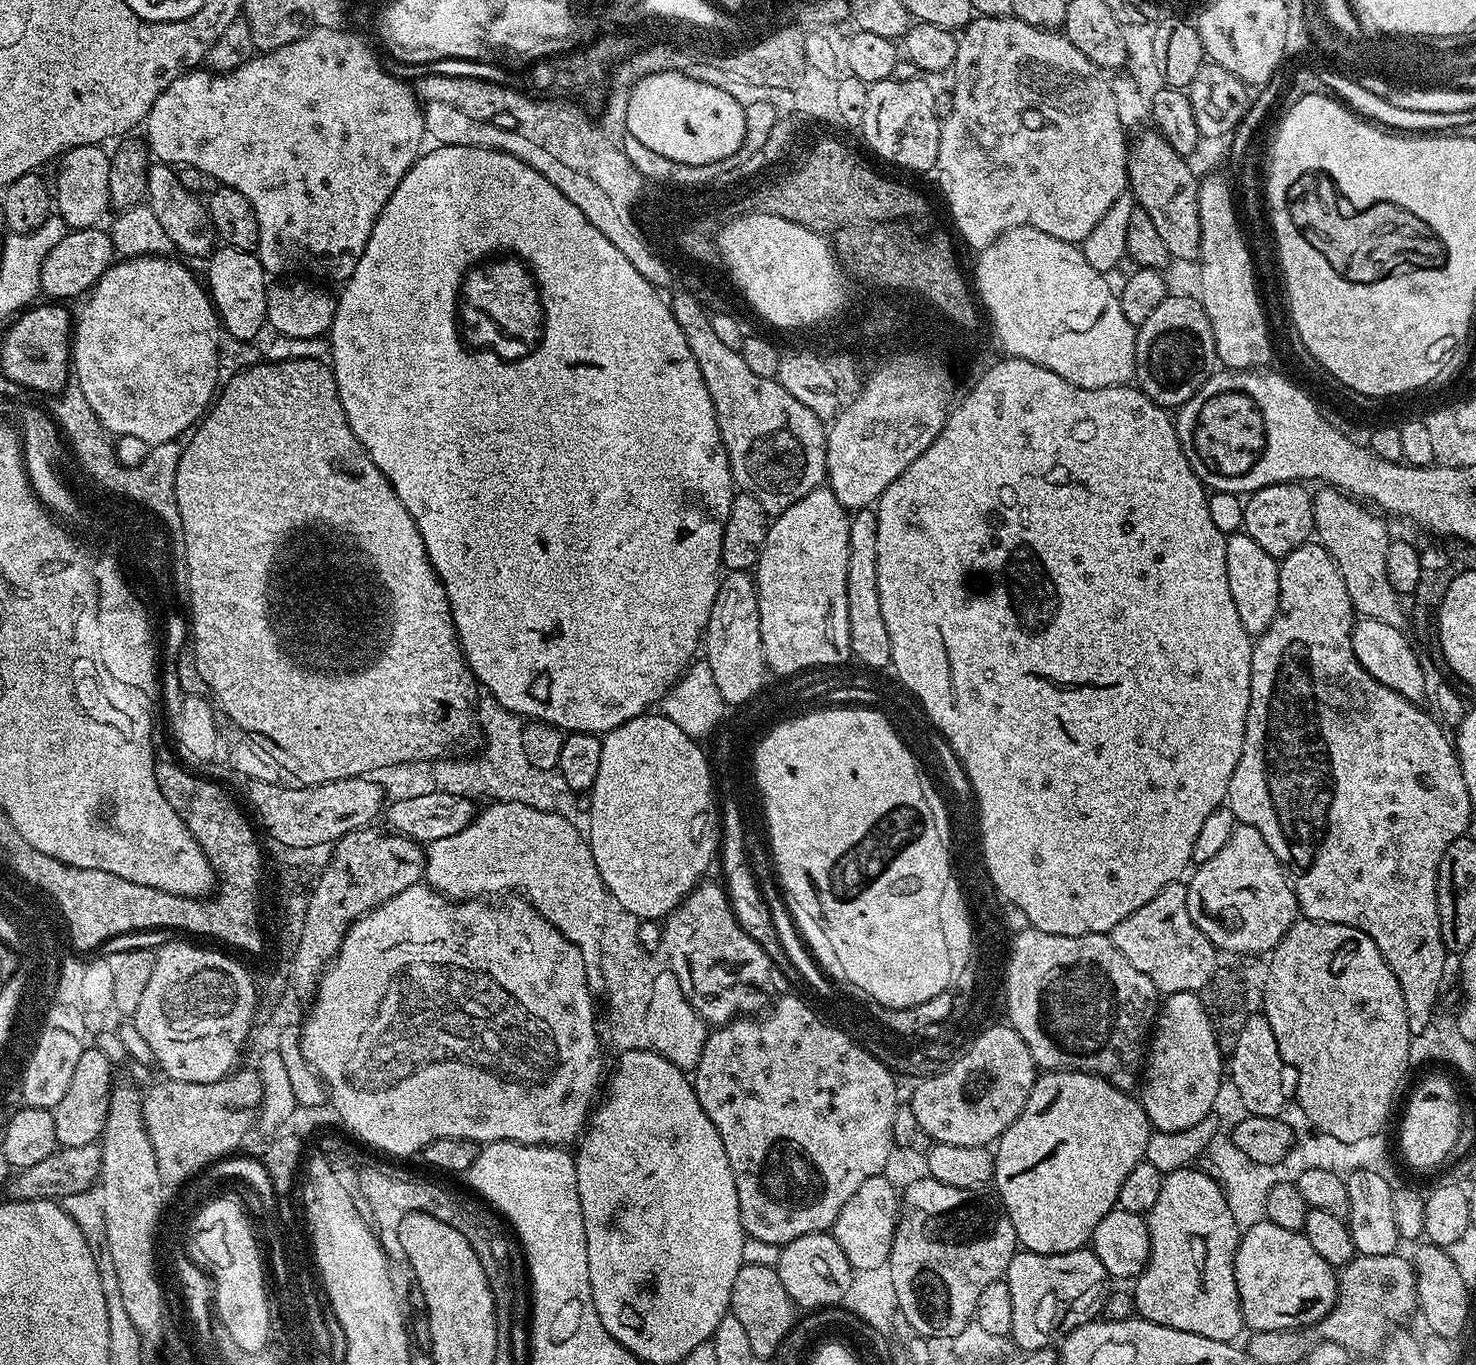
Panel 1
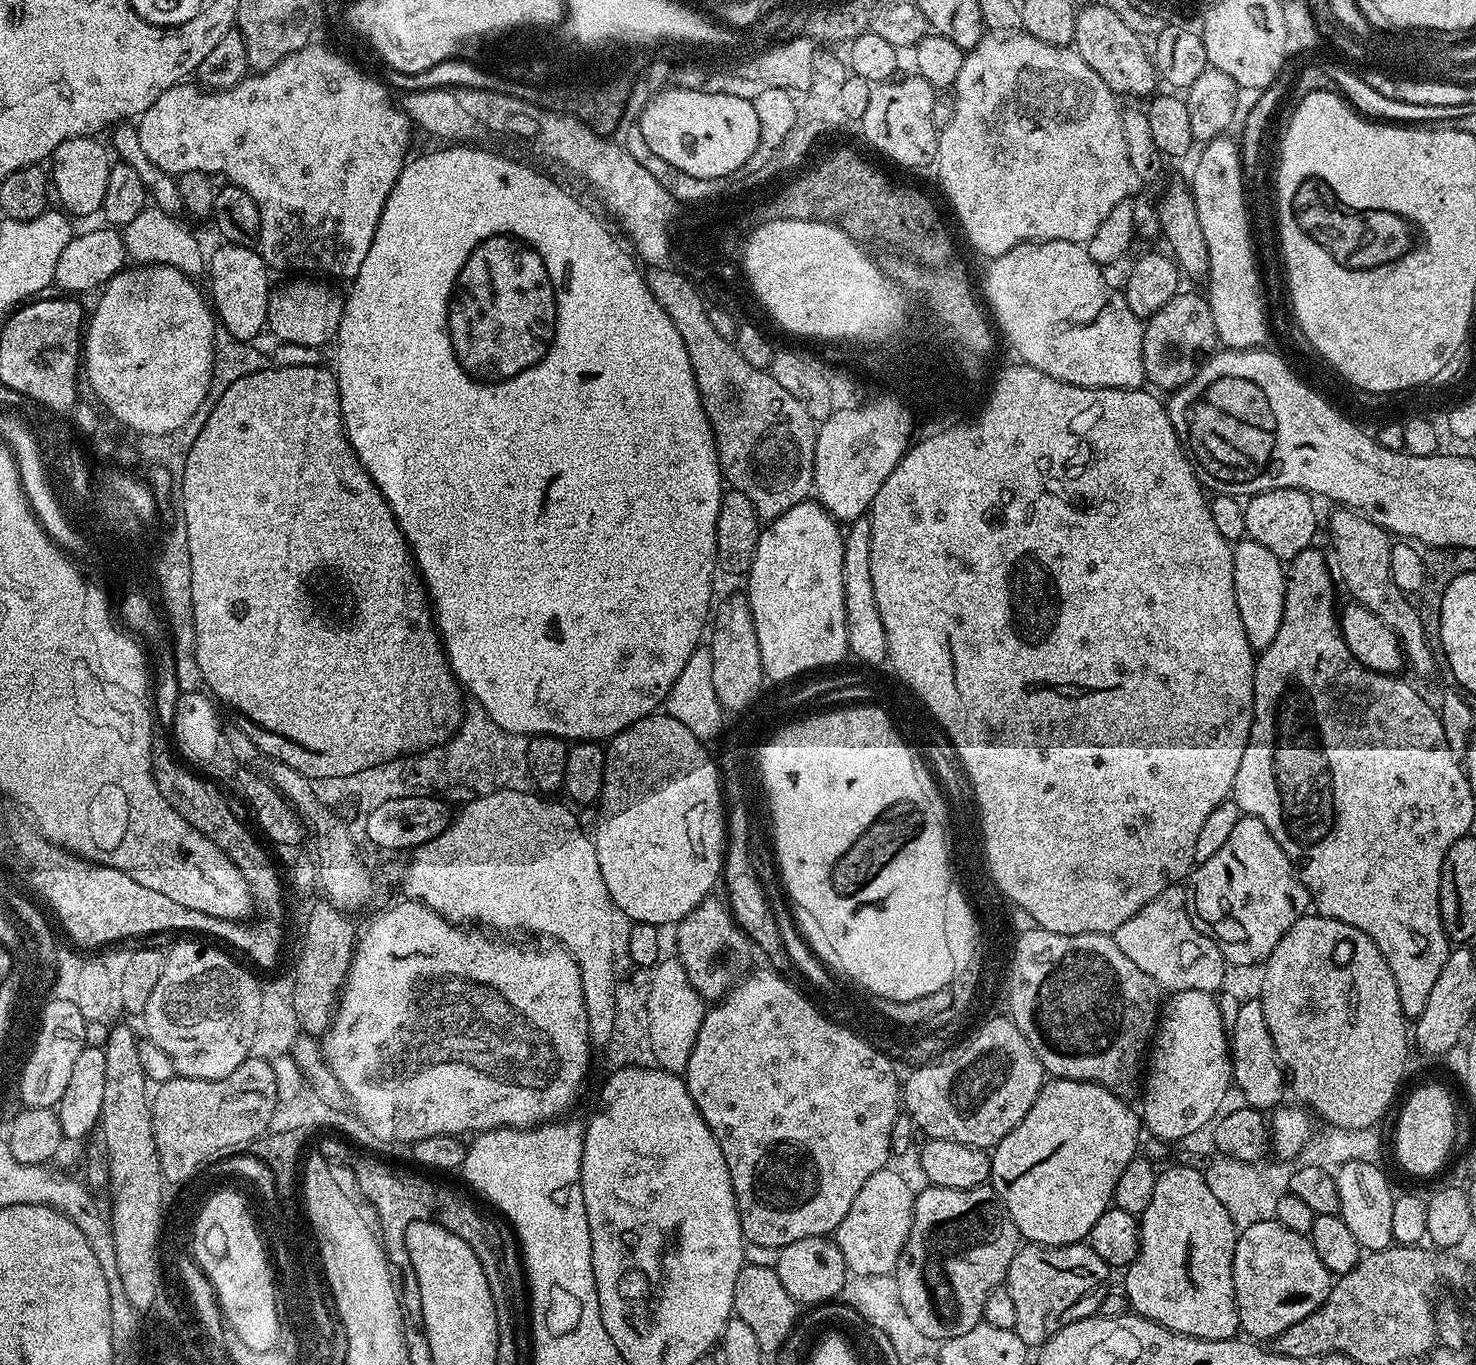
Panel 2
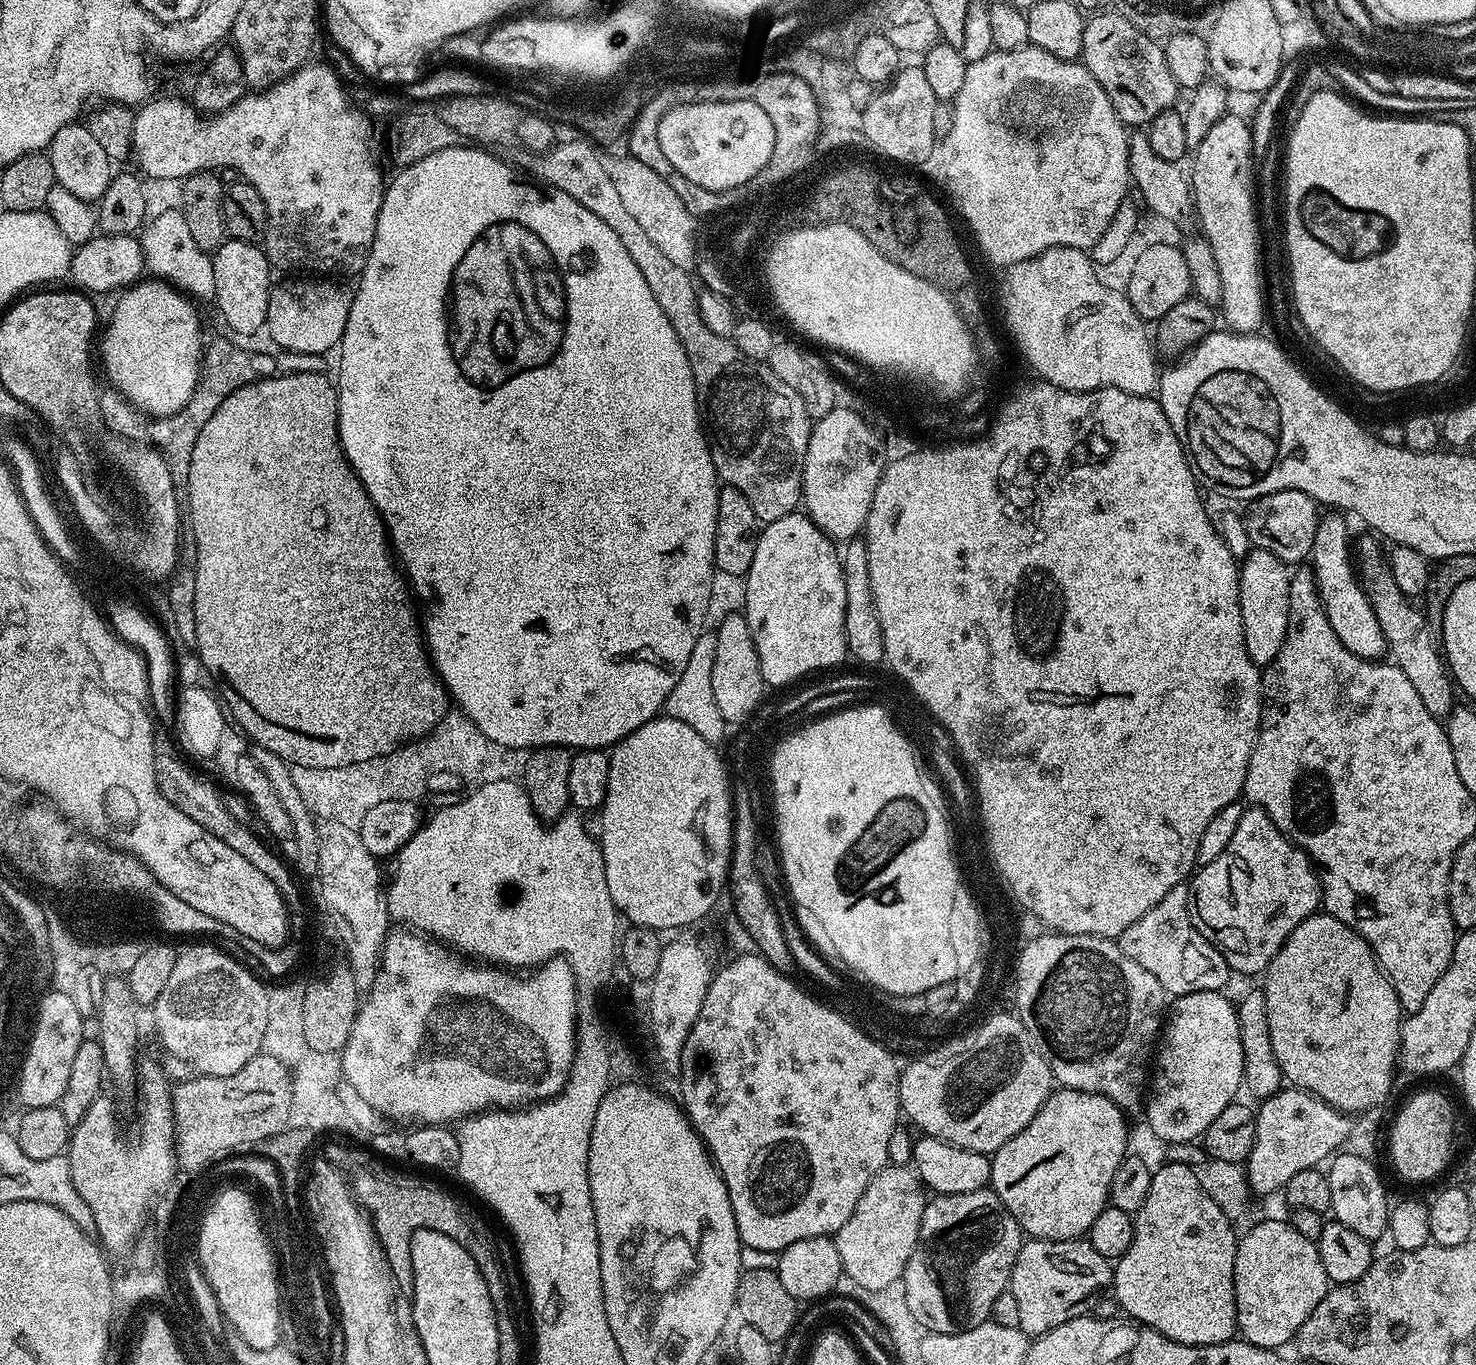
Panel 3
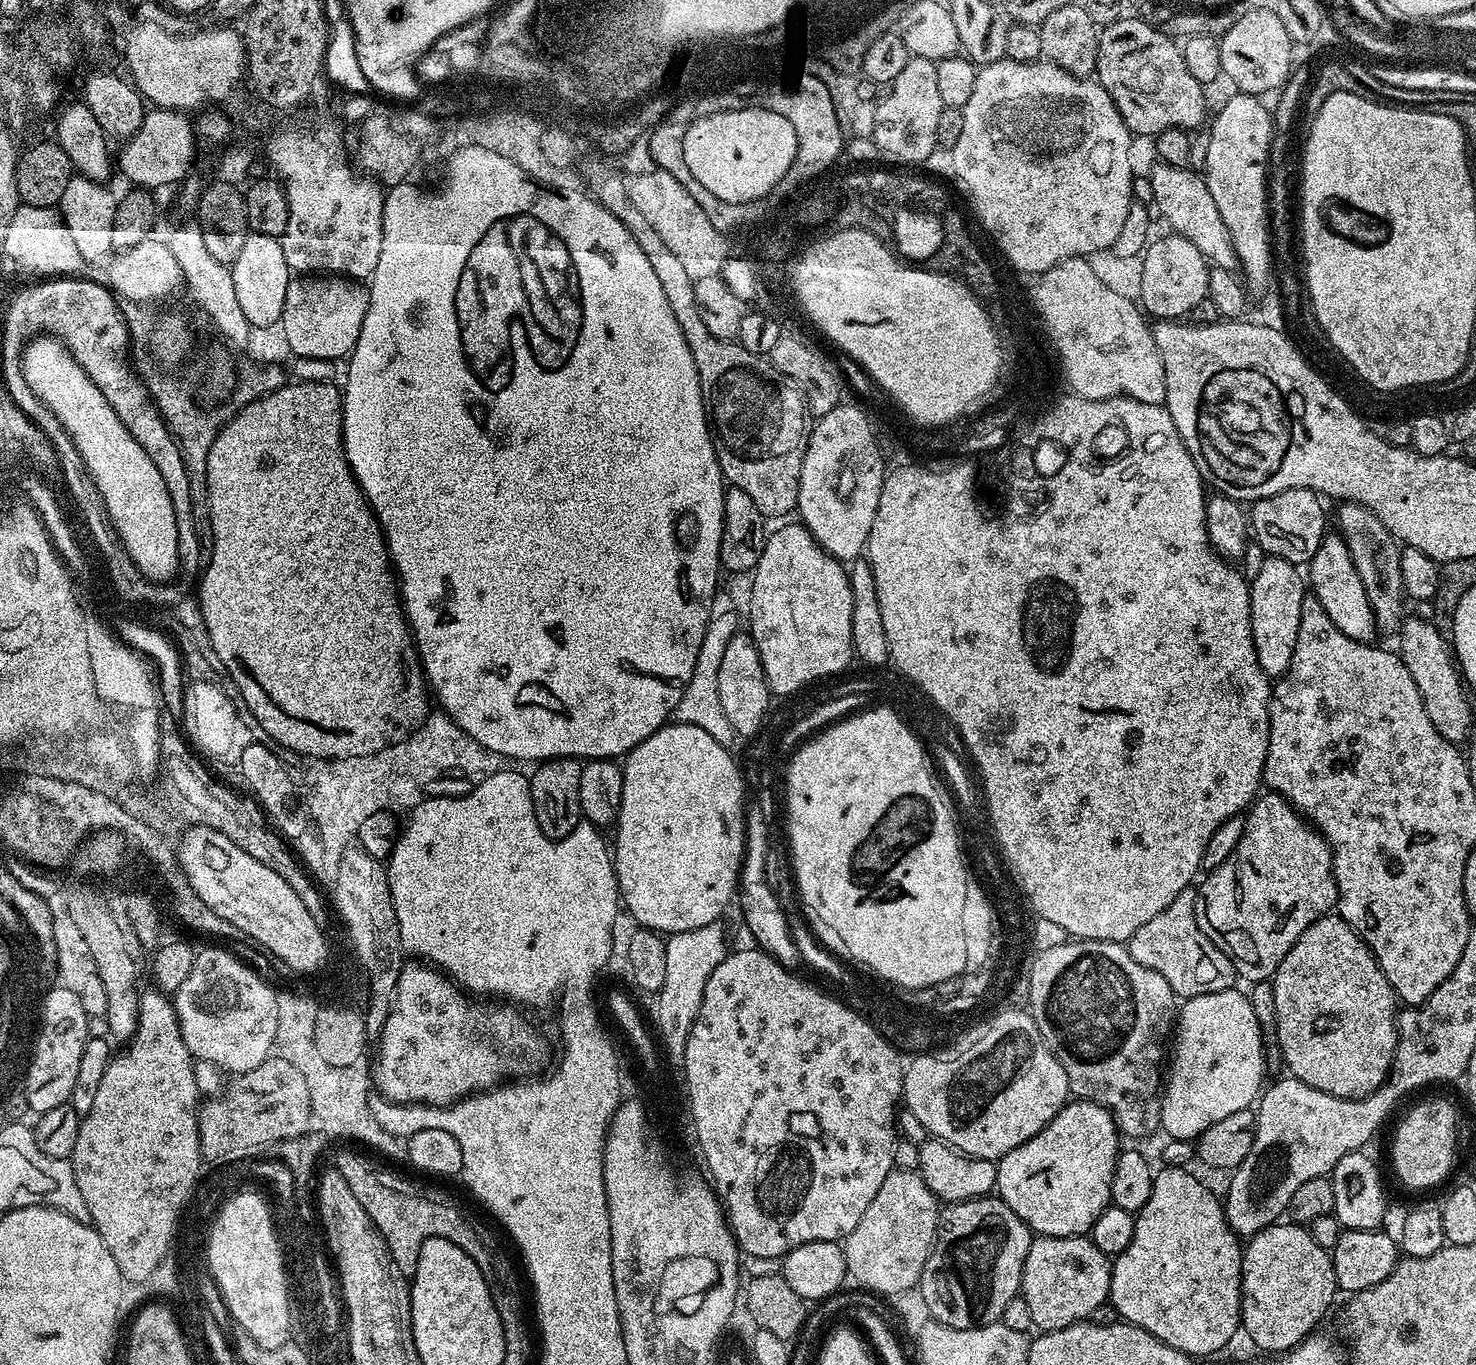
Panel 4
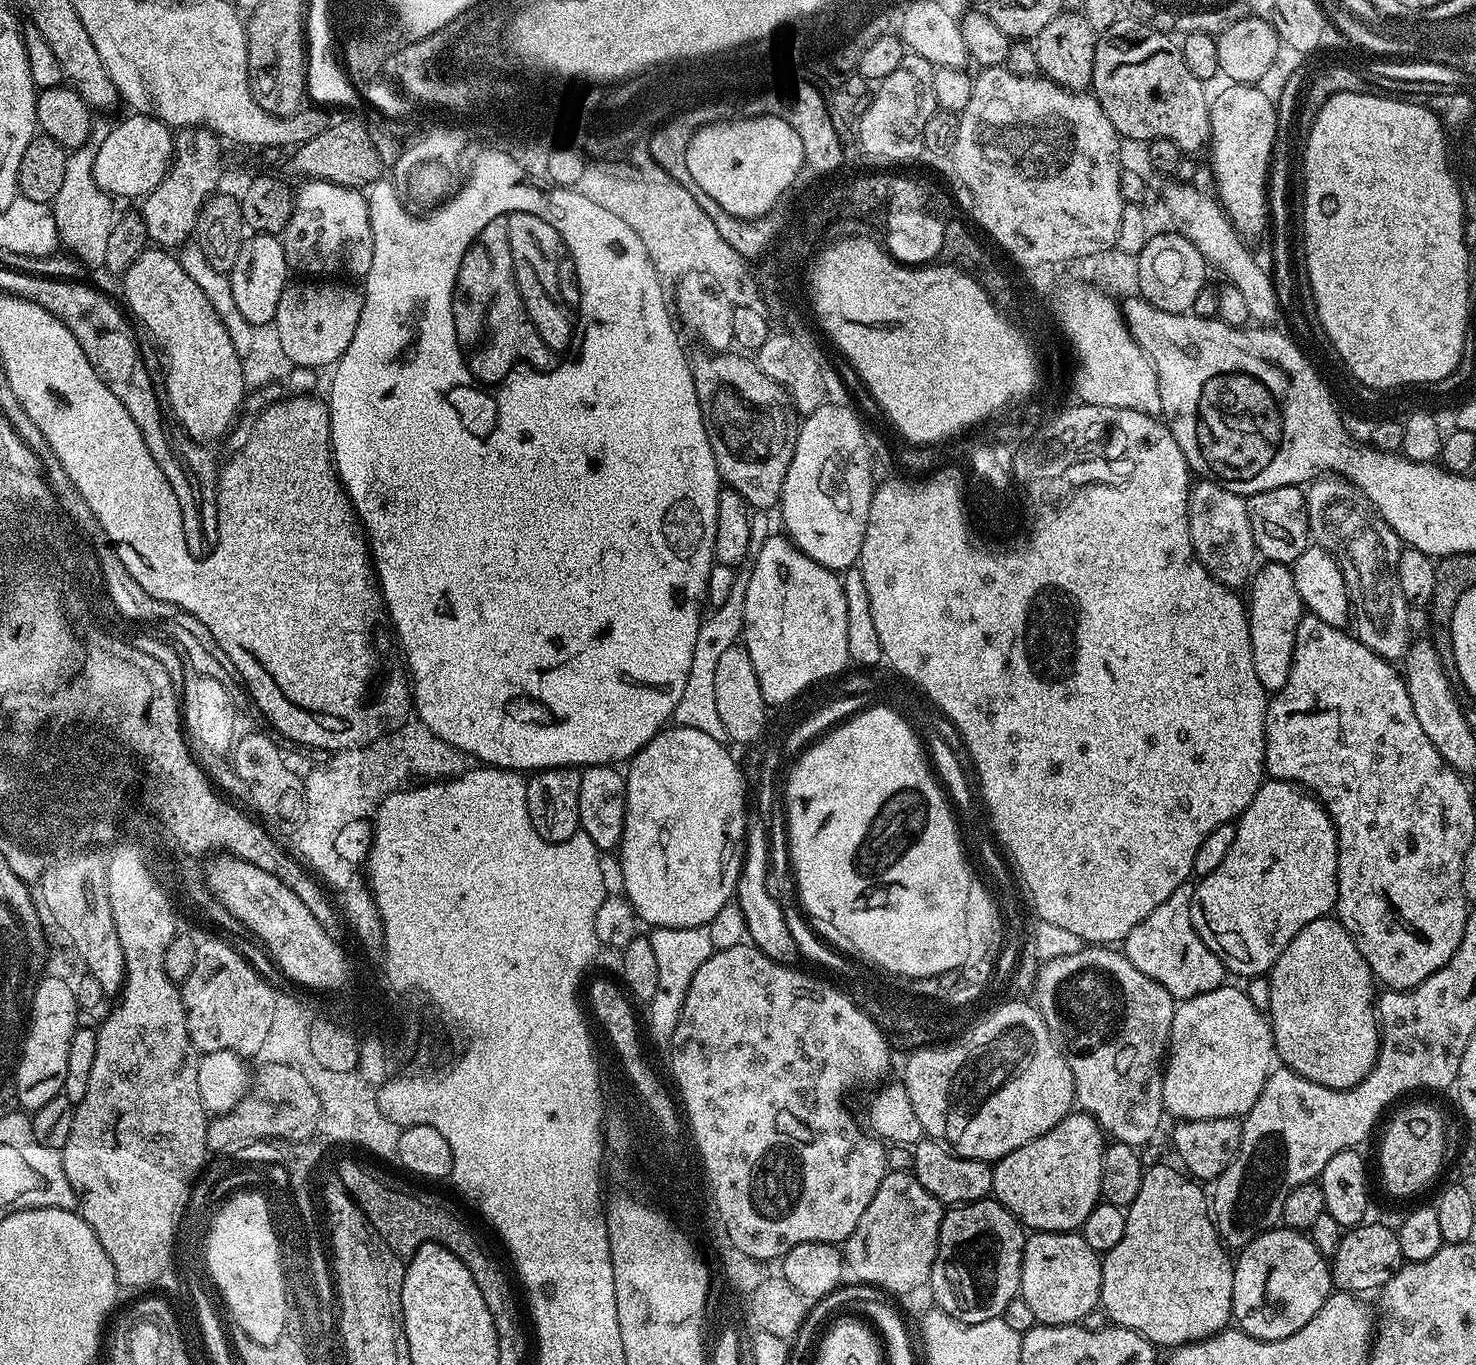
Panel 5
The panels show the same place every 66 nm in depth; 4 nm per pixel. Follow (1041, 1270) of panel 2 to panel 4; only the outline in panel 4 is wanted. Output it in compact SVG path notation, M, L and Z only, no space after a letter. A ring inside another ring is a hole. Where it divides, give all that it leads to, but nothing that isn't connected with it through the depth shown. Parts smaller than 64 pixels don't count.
M1087 1235L1040 1236L1033 1239L1020 1271L1020 1291L1032 1328L1053 1332L1087 1321L1090 1310L1108 1300L1110 1260Z

